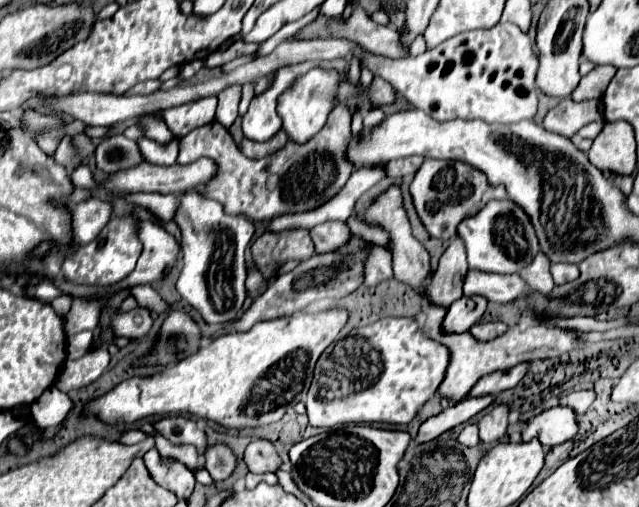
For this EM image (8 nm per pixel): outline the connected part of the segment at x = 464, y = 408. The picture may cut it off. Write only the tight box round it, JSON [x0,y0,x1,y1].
[417,395,495,443]

